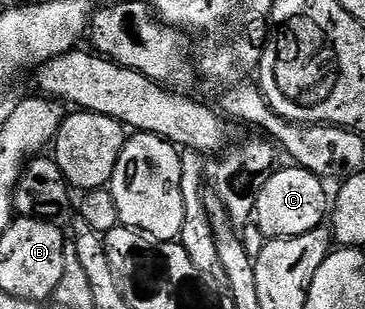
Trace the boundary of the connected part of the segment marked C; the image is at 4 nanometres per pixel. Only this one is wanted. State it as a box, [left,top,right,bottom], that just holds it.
[255,166,327,240]

